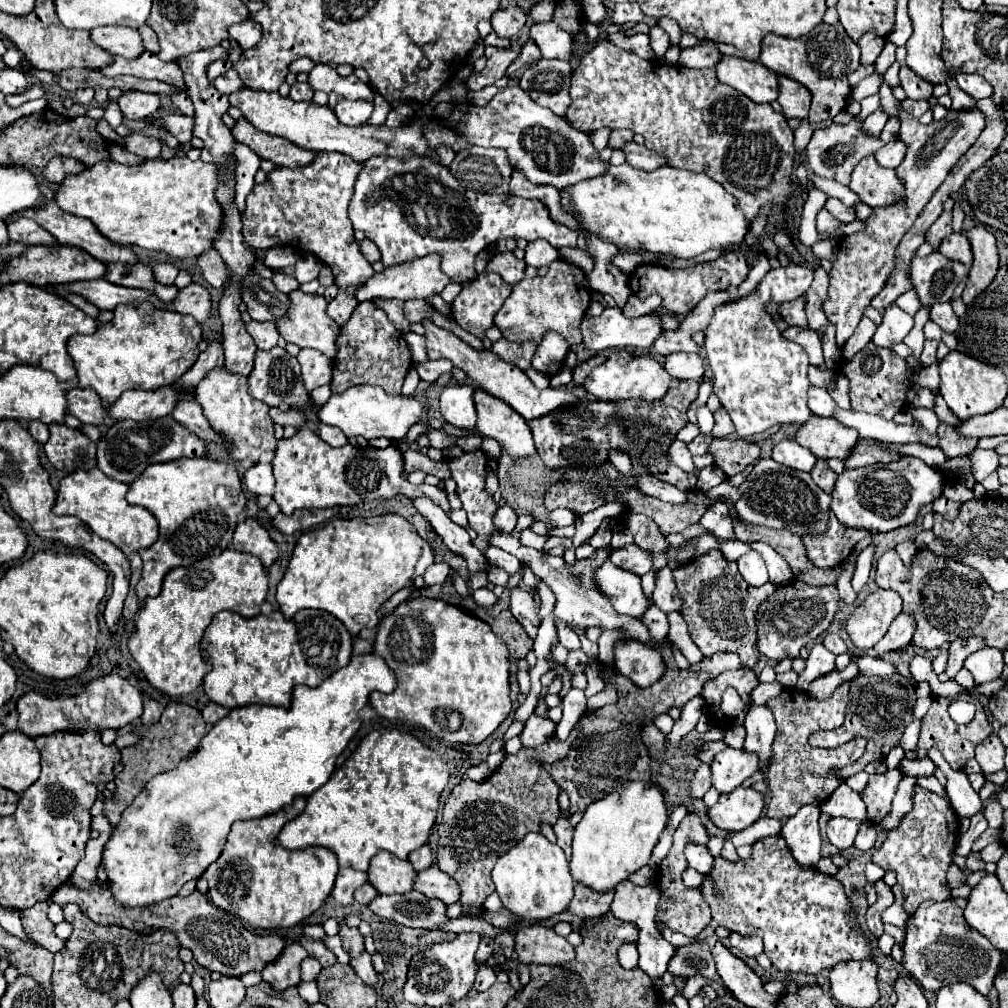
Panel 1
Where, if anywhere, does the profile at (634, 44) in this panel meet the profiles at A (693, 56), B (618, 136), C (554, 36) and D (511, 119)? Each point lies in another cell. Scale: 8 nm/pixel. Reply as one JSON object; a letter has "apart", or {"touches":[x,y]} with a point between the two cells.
{"A":"apart","B":"apart","C":"apart","D":"apart"}

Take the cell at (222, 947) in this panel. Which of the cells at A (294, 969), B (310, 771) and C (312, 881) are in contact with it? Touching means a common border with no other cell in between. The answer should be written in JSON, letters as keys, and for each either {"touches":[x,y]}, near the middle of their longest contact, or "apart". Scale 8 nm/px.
{"A":{"touches":[275,958]},"B":{"touches":[137,907]},"C":{"touches":[227,912]}}

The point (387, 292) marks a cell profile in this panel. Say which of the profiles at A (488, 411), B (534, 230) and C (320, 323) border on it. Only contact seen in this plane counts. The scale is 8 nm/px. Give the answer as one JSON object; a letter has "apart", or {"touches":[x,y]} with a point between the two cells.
{"A":"apart","B":{"touches":[425,256]},"C":"apart"}

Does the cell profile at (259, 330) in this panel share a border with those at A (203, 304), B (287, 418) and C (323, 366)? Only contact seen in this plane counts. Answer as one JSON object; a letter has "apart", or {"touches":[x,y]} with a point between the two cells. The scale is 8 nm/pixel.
{"A":"apart","B":"apart","C":"apart"}

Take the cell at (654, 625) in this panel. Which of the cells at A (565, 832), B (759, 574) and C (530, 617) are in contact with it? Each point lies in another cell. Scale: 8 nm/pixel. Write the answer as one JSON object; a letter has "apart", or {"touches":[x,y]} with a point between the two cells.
{"A":"apart","B":"apart","C":"apart"}

